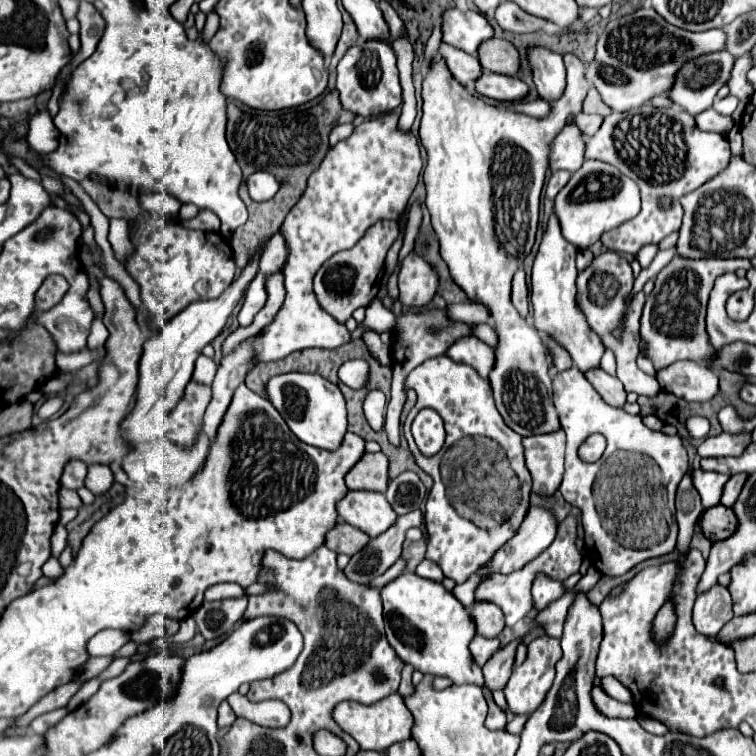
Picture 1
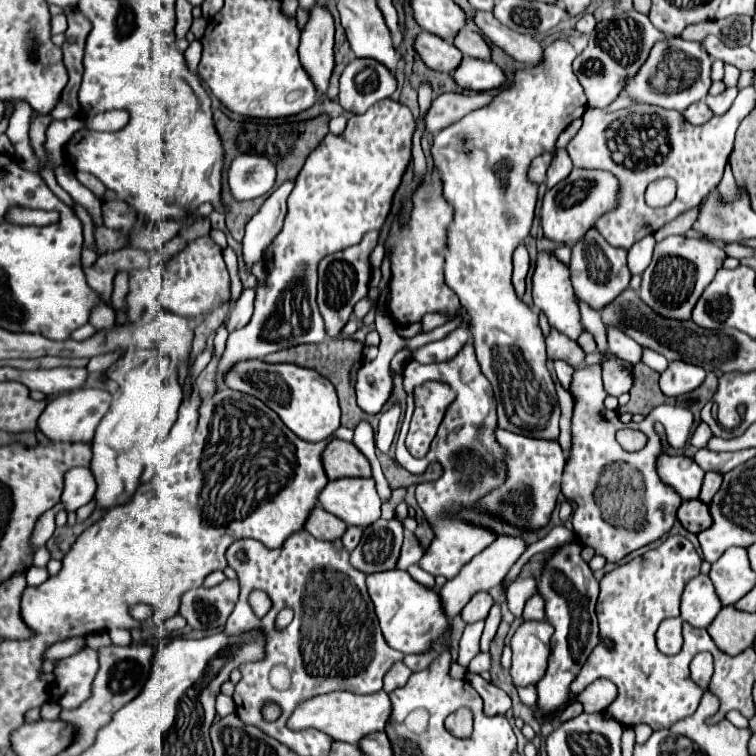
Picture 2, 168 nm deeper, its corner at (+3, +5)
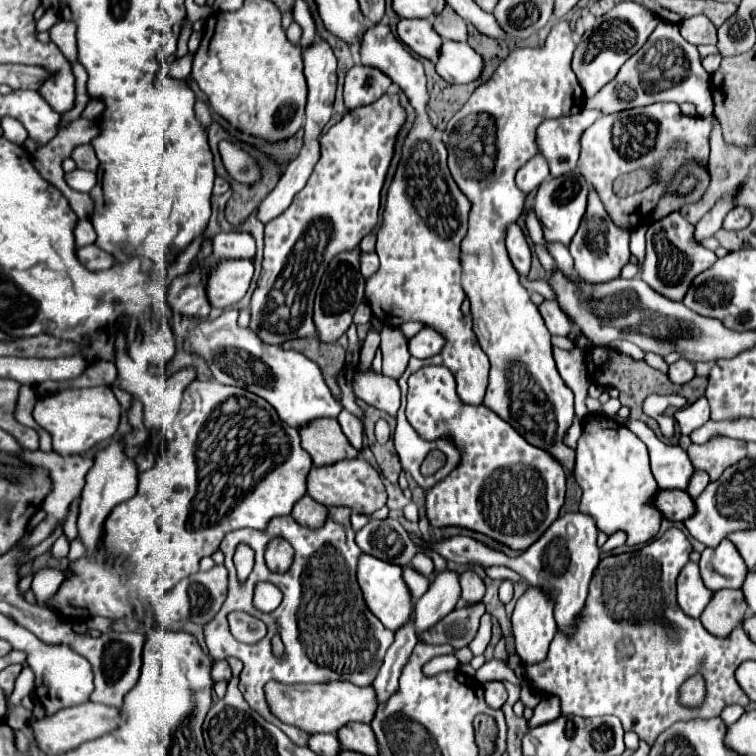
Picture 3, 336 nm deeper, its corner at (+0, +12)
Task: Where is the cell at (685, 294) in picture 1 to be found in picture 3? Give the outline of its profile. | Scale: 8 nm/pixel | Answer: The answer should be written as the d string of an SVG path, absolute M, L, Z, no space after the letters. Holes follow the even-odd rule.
M673 212L661 220L655 220L647 228L647 256L641 266L641 278L659 294L669 300L683 300L691 280L711 268L717 260L715 252L705 250L693 238L693 226L681 216L681 212Z

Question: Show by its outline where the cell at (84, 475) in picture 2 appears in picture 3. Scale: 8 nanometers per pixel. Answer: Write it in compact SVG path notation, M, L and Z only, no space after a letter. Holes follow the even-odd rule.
M79 498L71 504L71 508L69 508L69 518L67 518L65 528L63 528L63 530L65 530L65 536L67 536L69 542L73 542L73 540L77 538L77 524L75 524L75 522L77 522L77 510L79 510L77 504L79 504Z

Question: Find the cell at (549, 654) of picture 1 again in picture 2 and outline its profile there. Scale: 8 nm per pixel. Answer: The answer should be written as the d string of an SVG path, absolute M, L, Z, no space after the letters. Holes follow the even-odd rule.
M524 621L514 633L510 677L514 687L536 685L546 669L550 655L552 625L548 621Z

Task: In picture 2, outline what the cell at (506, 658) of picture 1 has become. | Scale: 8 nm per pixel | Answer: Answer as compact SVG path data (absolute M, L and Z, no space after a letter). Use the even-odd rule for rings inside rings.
M478 653L470 665L468 665L470 671L476 671L476 673L482 673L482 671L490 671L490 653Z

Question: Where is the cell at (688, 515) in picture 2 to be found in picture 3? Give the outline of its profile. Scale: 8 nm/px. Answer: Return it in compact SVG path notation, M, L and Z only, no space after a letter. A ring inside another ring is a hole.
M659 490L653 496L653 506L667 520L685 520L695 512L695 504L685 490Z

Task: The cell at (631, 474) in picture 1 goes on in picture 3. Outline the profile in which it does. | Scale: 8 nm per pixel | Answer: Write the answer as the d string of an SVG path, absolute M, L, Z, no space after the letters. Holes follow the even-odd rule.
M589 416L577 444L575 478L583 490L579 510L593 516L601 532L613 534L617 530L625 530L629 546L645 544L659 532L663 516L659 516L659 512L647 504L647 496L657 492L659 486L651 476L645 444L635 434L631 434L629 428L613 420Z

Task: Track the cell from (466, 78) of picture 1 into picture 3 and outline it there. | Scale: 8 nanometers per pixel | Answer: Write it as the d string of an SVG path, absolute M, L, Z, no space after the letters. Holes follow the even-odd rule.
M401 18L397 24L397 36L401 42L405 42L419 56L423 56L431 62L437 60L441 38L435 36L435 30L431 28L429 20Z

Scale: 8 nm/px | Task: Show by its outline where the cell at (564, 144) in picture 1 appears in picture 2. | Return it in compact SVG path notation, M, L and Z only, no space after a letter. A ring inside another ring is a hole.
M542 153L540 157L536 157L534 161L532 161L532 167L530 167L530 179L534 181L534 183L542 183L544 179L546 179L546 169L550 167L550 163L552 163L552 159L554 159L554 153Z

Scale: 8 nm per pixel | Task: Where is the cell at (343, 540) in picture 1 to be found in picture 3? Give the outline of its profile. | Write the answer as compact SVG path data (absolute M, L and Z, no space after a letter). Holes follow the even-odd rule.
M303 496L301 500L295 502L291 516L307 528L319 528L323 526L323 520L327 518L327 508L315 500L311 500L309 496Z

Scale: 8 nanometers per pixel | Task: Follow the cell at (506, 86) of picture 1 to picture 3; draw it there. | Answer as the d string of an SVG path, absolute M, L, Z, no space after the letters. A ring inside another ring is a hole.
M443 40L435 70L449 84L469 84L483 70L483 60L467 42Z

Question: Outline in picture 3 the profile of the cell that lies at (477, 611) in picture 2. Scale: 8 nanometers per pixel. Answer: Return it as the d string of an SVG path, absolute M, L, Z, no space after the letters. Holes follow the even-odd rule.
M465 570L459 576L459 584L461 584L461 596L467 602L481 602L483 594L485 594L485 586L483 586L483 580L481 580L481 576L477 572Z

